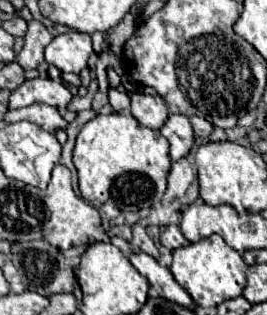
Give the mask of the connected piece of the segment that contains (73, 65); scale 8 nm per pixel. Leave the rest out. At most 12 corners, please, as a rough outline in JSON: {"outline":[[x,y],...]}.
{"outline":[[68,31],[46,47],[48,65],[80,73],[92,39]]}

